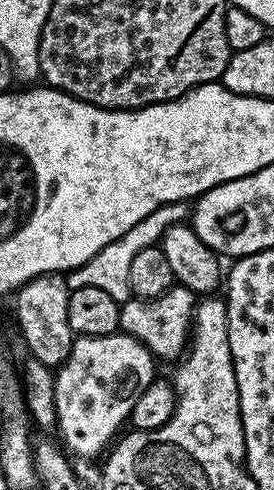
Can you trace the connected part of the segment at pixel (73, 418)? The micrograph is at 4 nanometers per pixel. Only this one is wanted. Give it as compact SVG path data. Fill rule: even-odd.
M116 332L109 336L76 337L72 341L69 356L55 370L57 434L60 434L58 437L62 445L72 455L80 454L83 458L91 458L99 453L102 455L116 437L115 432L119 425L122 422L124 425L130 419L133 404L137 404L137 396L141 396L141 392L145 392L145 388L149 388L149 384L156 381L155 366L157 360L151 355L149 348L145 348L145 344L141 344L141 340L137 340L132 334Z

